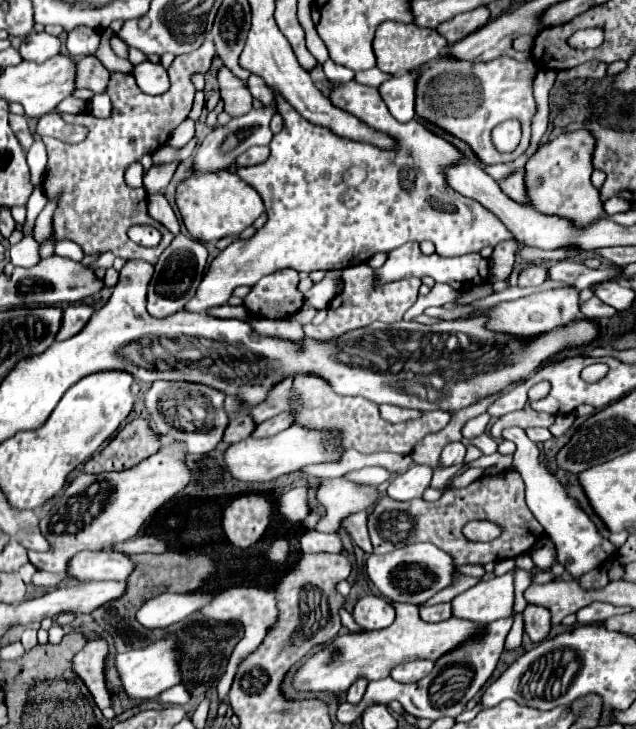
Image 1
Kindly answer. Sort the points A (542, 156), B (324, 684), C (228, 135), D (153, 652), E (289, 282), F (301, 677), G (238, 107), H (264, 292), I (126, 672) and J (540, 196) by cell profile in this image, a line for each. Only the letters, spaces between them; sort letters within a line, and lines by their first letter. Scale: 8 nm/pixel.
A J
B F
C
D I
E H
G

